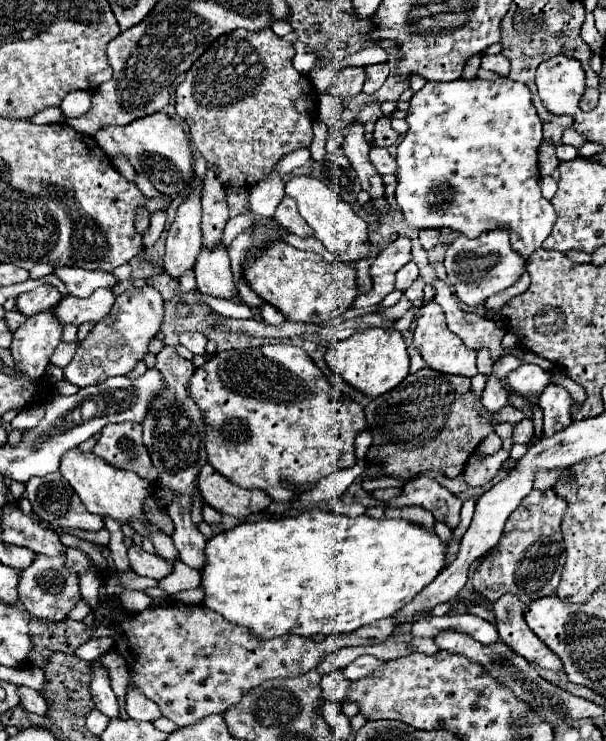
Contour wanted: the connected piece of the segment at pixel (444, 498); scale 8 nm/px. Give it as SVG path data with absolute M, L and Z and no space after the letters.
M427 476L409 480L403 486L403 494L391 500L389 506L395 506L395 508L421 506L429 510L435 516L435 520L447 524L449 528L457 528L459 524L459 498Z

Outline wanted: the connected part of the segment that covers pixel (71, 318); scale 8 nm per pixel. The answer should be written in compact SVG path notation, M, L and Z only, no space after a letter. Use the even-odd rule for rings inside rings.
M99 288L89 298L65 296L59 302L55 312L59 312L59 318L63 320L63 324L73 322L75 326L79 326L83 322L89 322L89 320L97 322L103 316L107 316L113 302L115 302L115 288Z

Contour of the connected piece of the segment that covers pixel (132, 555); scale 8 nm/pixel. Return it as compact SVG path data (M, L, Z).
M133 544L129 550L129 564L131 568L139 574L139 576L149 576L149 578L155 578L155 580L161 580L165 576L169 576L173 572L173 564L155 556L155 554L149 554L145 552L141 546Z

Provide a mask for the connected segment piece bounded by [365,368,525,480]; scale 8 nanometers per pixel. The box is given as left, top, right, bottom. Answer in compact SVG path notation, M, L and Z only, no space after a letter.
M421 368L419 372L409 374L399 386L367 404L367 426L373 432L373 444L367 456L389 476L403 480L433 470L449 478L459 476L465 470L469 456L477 450L477 444L493 432L495 424L517 424L525 418L525 414L513 406L501 408L491 414L491 418L483 418L483 412L481 398L471 392L467 376L439 374L431 368Z

